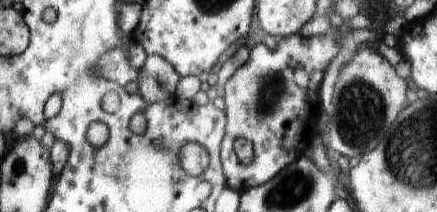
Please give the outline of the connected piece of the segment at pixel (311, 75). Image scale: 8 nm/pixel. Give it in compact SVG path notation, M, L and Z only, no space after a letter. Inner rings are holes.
M348 20L335 28L335 33L300 38L283 37L275 50L257 44L249 59L227 80L225 101L226 127L222 145L222 168L225 170L227 188L245 193L249 188L266 184L283 168L303 154L307 154L317 132L318 118L324 111L318 91L327 68L341 51L338 37L350 32ZM244 137L254 147L255 154L249 165L235 158L233 140Z

